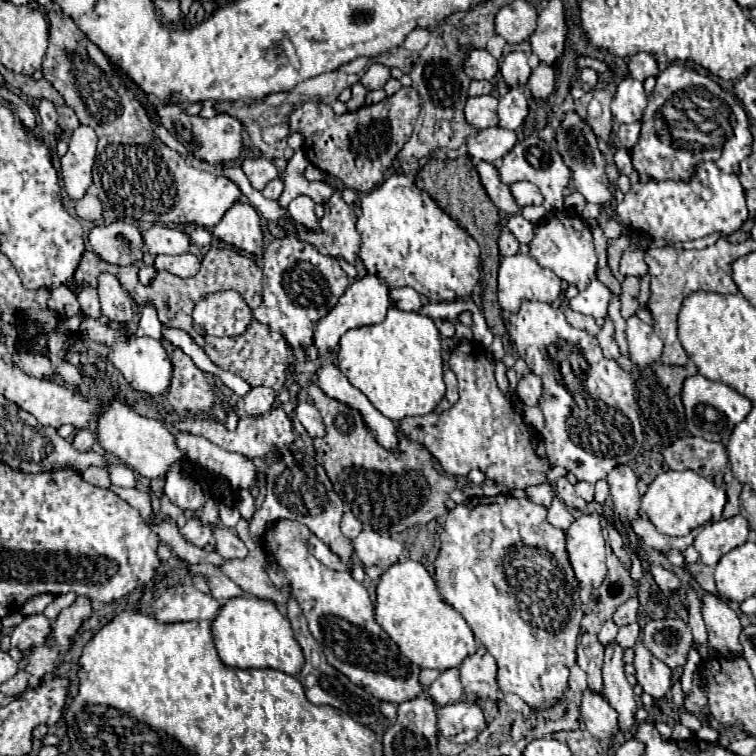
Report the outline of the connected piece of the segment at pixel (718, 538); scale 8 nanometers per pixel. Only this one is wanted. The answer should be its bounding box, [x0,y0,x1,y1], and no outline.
[693,515,749,567]

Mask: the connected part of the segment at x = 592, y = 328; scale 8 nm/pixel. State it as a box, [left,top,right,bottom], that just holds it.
[561,305,599,335]

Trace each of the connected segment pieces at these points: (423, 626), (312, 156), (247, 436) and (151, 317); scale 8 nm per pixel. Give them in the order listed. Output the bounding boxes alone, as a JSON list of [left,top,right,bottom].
[[375,559,477,671],[289,87,419,193],[165,407,295,459],[135,303,161,339]]

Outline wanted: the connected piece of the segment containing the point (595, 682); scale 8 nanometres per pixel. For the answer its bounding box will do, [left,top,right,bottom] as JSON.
[577,633,603,693]

